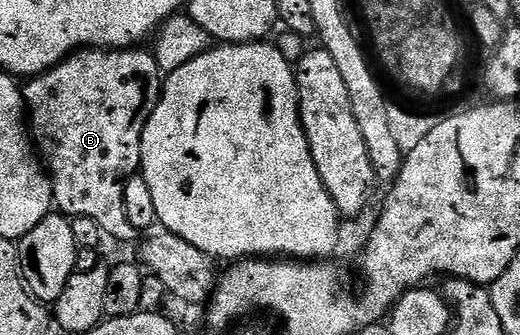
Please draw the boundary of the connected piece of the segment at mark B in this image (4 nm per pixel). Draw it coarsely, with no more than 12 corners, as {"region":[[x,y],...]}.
{"region":[[85,48],[22,89],[55,209],[138,238],[126,184],[162,75]]}

